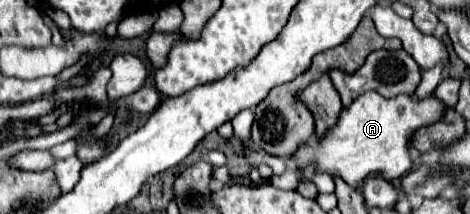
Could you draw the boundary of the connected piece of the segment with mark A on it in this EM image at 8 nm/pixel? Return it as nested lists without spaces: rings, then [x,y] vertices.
[[[376,91],[362,93],[350,107],[344,107],[338,123],[314,145],[300,145],[294,153],[298,167],[316,161],[320,171],[340,175],[348,185],[358,187],[366,175],[380,173],[386,179],[400,179],[412,169],[412,137],[418,129],[436,123],[444,113],[446,105],[436,97],[414,99],[414,95],[398,95],[386,99]]]

